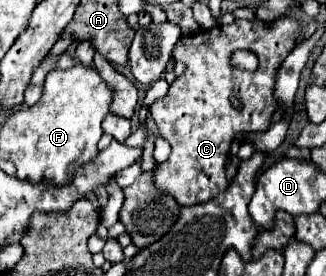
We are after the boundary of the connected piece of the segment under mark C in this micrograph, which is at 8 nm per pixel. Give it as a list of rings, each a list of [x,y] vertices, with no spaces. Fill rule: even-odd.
[[[282,17],[270,25],[266,25],[264,21],[236,19],[230,25],[216,25],[208,31],[180,37],[172,55],[174,61],[182,61],[186,65],[186,71],[174,79],[168,95],[162,101],[150,105],[150,113],[158,125],[158,133],[172,145],[168,161],[164,161],[154,169],[154,181],[158,189],[172,195],[180,205],[206,203],[228,189],[226,161],[230,157],[230,145],[240,131],[266,131],[270,127],[270,117],[276,111],[276,101],[272,99],[274,75],[282,65],[282,61],[286,59],[286,55],[294,49],[302,29],[304,29],[302,23],[292,17]],[[236,49],[252,51],[260,61],[258,69],[252,73],[232,69],[228,65],[228,55]],[[232,99],[238,99],[240,107],[234,107]]]

